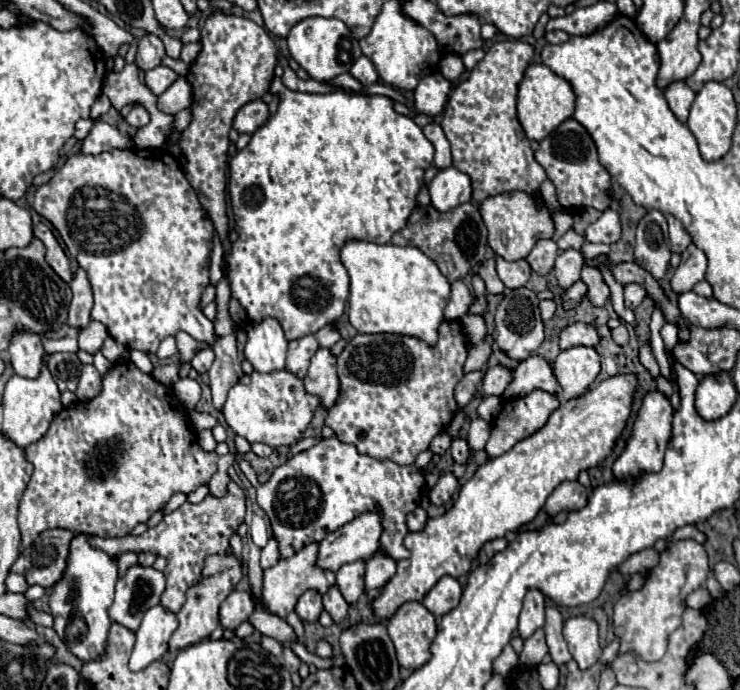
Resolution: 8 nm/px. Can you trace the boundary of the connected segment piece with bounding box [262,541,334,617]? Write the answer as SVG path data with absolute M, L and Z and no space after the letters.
M312 541L310 545L304 545L302 549L298 549L298 553L294 553L292 557L280 559L274 567L264 571L262 601L266 603L270 613L274 613L278 617L286 617L288 613L294 611L294 605L296 605L298 597L302 595L302 591L316 589L318 593L326 593L328 587L334 585L334 573L328 569L318 569L316 559L318 559L318 543Z

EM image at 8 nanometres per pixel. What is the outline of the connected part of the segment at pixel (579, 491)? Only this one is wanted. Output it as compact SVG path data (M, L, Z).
M566 481L562 483L546 501L548 515L556 515L560 511L578 511L586 505L588 491L578 481Z

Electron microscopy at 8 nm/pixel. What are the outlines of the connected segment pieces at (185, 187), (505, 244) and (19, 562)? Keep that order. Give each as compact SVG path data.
M110 149L98 155L72 155L66 159L66 163L58 169L58 173L50 179L50 183L40 185L34 195L34 211L46 217L64 239L70 255L78 261L82 269L86 269L92 291L94 291L94 307L92 307L92 319L106 325L108 333L122 343L126 349L138 349L144 353L156 353L158 345L164 337L176 335L178 331L186 331L196 341L214 343L214 327L212 321L204 317L200 309L200 295L208 287L208 267L210 267L210 253L214 245L214 227L208 217L208 211L200 205L196 191L188 183L180 163L166 151L166 149Z
M510 191L510 193L500 193L494 197L488 197L484 201L484 207L480 203L480 213L482 213L482 219L490 233L488 235L490 247L494 249L496 255L500 255L506 261L526 259L538 239L552 237L552 233L554 233L554 225L552 225L552 219L550 219L550 213L546 211L546 207L536 209L534 199L524 191Z
M48 529L42 531L30 547L24 547L12 565L12 573L24 575L28 585L50 589L62 575L68 557L72 531Z

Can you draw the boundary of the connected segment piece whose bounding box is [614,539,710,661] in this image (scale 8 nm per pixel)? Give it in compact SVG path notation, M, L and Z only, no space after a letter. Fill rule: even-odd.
M682 539L672 543L664 553L660 553L660 563L648 573L646 585L640 591L626 591L614 607L614 625L616 635L620 637L620 653L634 653L644 661L658 661L666 653L666 639L668 635L680 627L680 617L686 609L684 599L696 591L708 577L708 557L704 547L694 539Z

